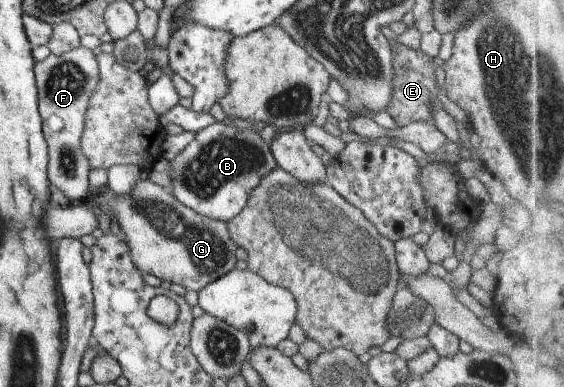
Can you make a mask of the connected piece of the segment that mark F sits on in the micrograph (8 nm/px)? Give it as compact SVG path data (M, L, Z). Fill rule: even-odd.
M82 46L59 56L49 53L44 61L34 63L38 113L42 119L44 141L48 145L48 179L71 203L82 203L90 193L87 182L89 163L83 156L80 136L88 100L96 87L98 76L95 56Z

